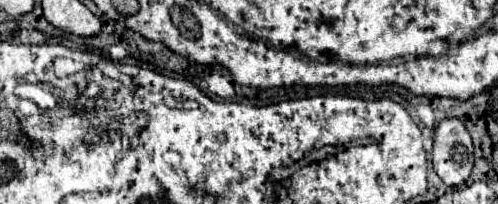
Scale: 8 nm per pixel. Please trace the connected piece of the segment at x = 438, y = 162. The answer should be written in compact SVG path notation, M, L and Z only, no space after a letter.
M445 118L435 130L433 168L447 186L461 186L473 168L473 142L465 124Z

